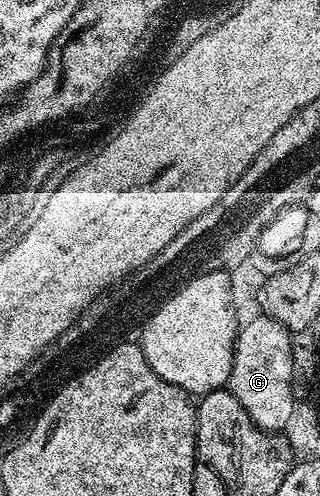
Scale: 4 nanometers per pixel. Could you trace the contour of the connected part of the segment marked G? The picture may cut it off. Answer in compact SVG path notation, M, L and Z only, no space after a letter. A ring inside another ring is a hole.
M257 314L254 320L240 325L237 342L233 345L233 365L227 390L239 398L259 428L283 430L283 420L288 420L283 406L294 405L291 374L293 343L289 329L264 314ZM277 398L283 398L283 404L279 404Z

